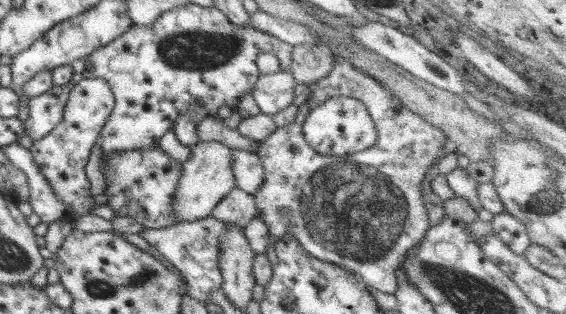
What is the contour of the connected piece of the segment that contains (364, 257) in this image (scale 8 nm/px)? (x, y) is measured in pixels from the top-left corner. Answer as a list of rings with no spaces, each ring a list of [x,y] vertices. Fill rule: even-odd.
[[[334,55],[328,76],[310,83],[309,87],[311,99],[299,107],[294,122],[277,128],[266,140],[259,141],[255,150],[265,176],[255,194],[256,206],[261,210],[260,218],[272,237],[292,235],[314,258],[343,266],[347,271],[354,272],[355,276],[361,276],[364,285],[394,295],[398,286],[397,270],[408,250],[420,244],[430,228],[420,182],[438,158],[452,152],[453,145],[439,128],[432,127],[421,116],[408,110],[379,80],[366,76],[341,56]],[[334,96],[348,96],[362,101],[377,128],[377,141],[370,148],[352,155],[324,156],[306,142],[303,125],[309,110]]]

